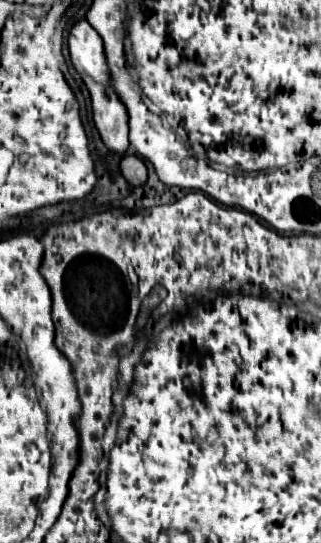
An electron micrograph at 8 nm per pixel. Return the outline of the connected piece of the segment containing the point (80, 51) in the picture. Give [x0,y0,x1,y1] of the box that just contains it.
[69,21,129,153]

